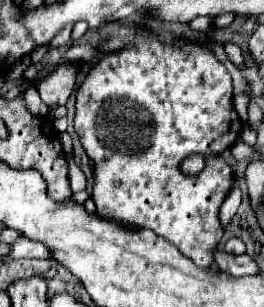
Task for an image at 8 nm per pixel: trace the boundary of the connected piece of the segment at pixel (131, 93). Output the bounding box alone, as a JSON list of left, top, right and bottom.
[75,28,241,268]

